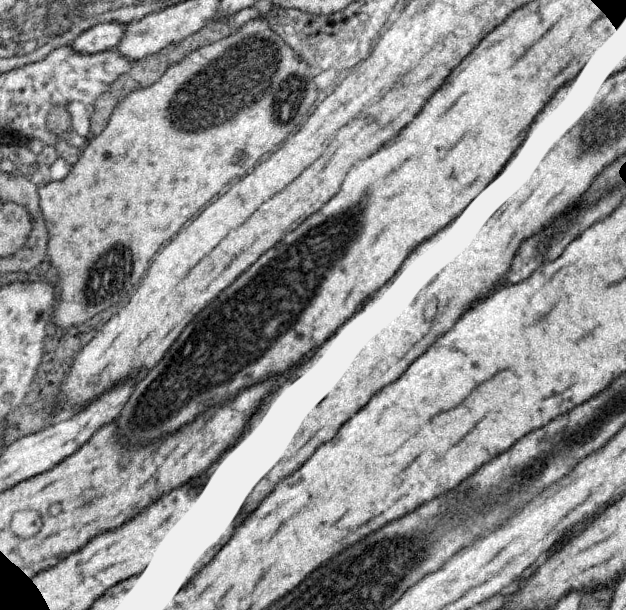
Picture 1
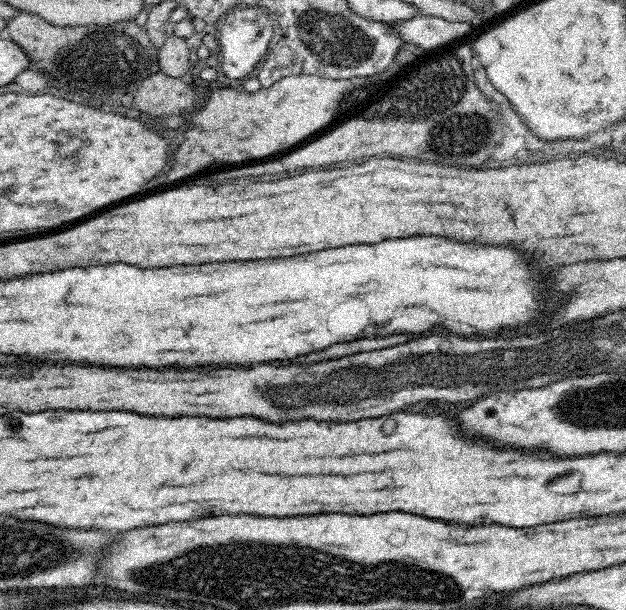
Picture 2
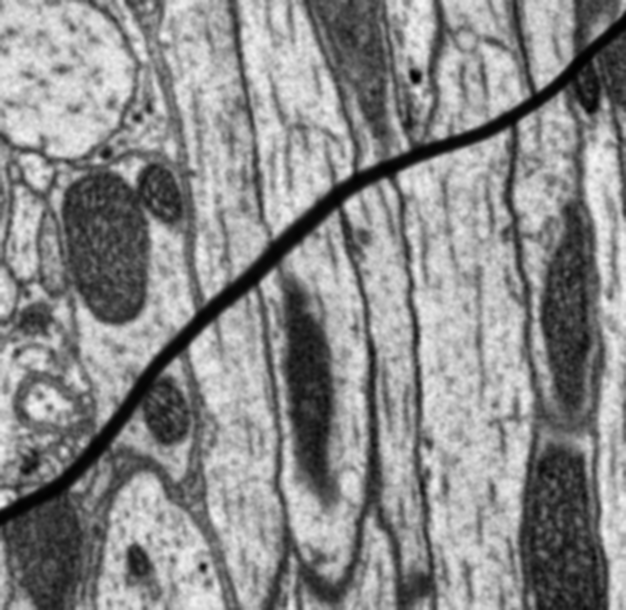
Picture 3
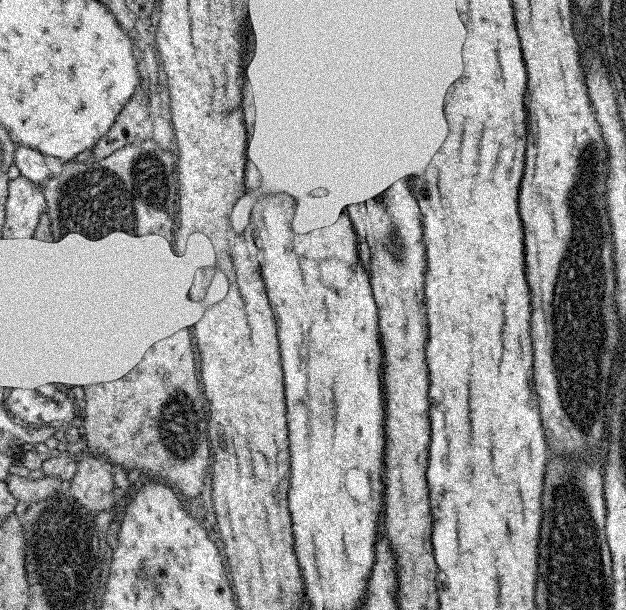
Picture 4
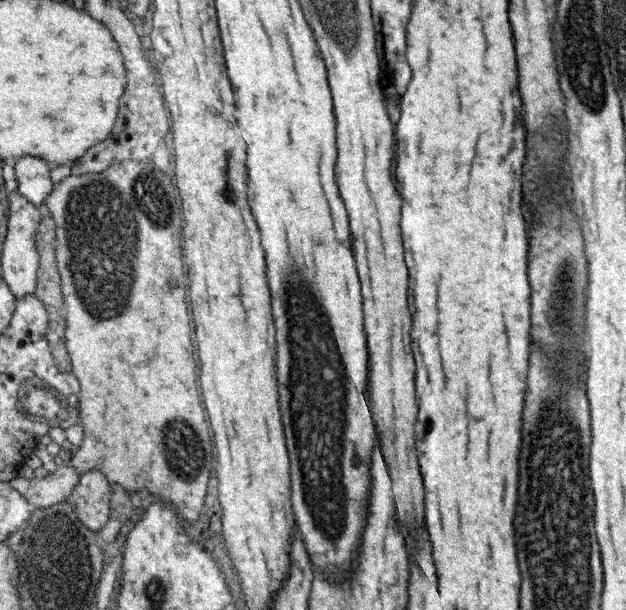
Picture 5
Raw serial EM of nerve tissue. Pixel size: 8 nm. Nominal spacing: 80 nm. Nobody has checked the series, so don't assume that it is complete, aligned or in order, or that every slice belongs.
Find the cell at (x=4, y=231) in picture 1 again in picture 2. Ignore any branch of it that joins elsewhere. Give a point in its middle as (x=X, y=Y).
(x=160, y=94)

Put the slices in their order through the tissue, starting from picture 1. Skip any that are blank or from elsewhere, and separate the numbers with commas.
1, 5, 3, 4, 2

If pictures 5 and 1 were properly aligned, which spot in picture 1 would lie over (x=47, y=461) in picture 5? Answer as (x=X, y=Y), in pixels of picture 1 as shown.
(x=22, y=164)

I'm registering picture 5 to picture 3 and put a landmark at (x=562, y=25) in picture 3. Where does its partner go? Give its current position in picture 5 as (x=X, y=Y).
(x=548, y=2)

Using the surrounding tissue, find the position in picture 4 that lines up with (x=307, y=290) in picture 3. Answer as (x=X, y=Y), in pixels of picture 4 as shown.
(x=319, y=315)

